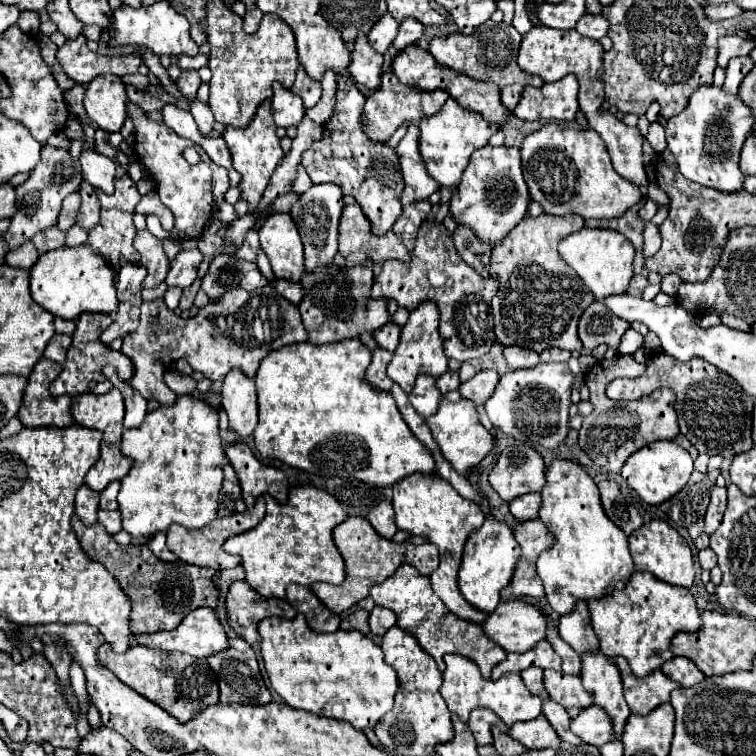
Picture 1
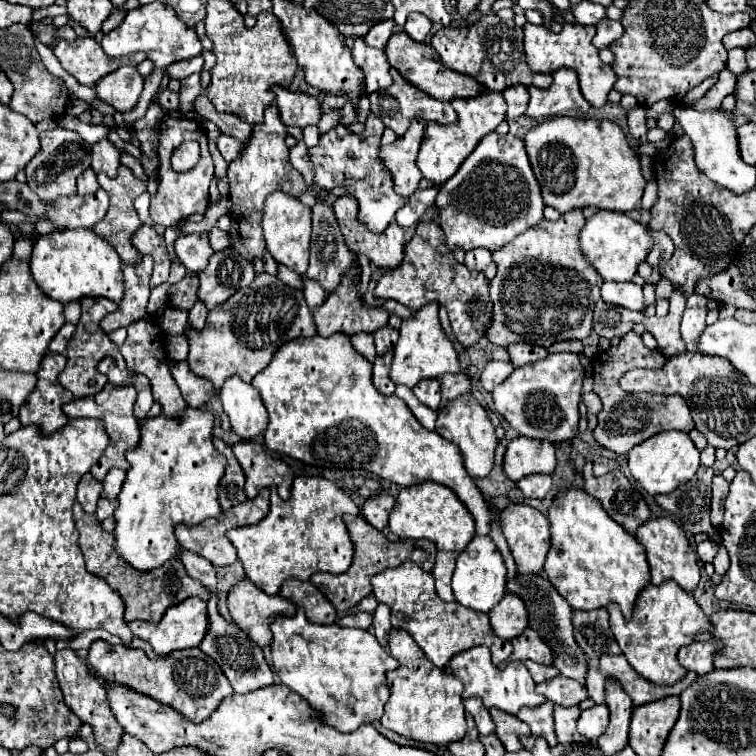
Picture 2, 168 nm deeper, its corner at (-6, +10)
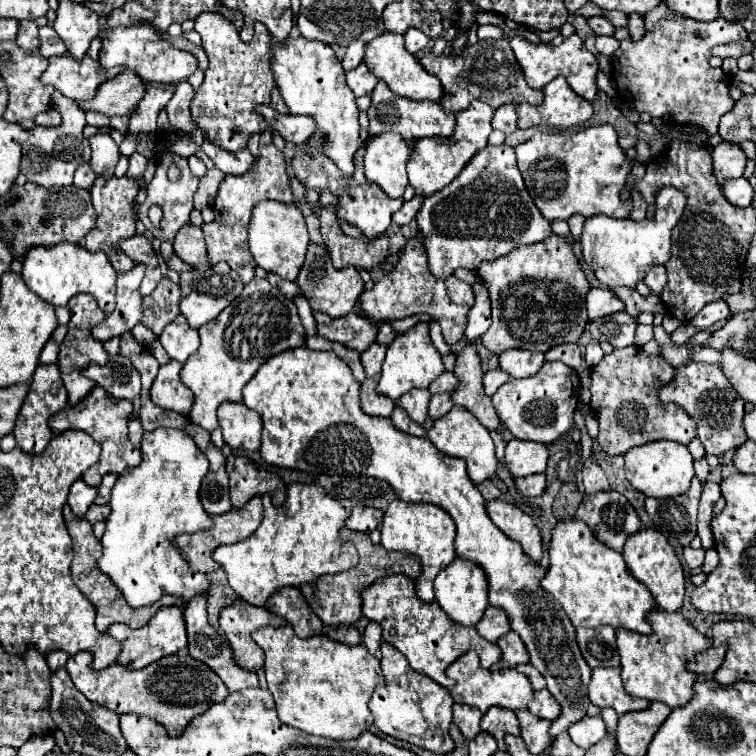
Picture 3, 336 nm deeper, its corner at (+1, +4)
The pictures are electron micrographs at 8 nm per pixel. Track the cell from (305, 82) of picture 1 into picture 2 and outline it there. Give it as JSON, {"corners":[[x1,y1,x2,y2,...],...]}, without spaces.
{"corners":[[297,72,297,74,295,74,293,82,289,84,289,90,291,90,291,92,305,92,305,94,309,94,309,96,317,96,317,94,319,94,317,88,311,88,309,84,305,84,303,72]]}

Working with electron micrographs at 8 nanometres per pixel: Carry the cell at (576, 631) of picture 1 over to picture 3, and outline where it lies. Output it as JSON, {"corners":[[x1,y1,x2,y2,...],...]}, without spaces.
{"corners":[[578,626,576,642,590,668,620,666,620,656,616,650,616,634,612,626,600,626,596,630]]}

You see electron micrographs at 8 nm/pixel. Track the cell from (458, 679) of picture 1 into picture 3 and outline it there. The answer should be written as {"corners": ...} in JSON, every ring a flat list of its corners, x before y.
{"corners":[[470,650,468,654,462,654,456,662,452,662,446,670,446,676,456,680,456,686,450,690,450,696,454,698,454,702,460,704,468,704,478,708,482,714,492,708,492,706,500,706,506,710,518,710,518,708,526,708,528,698,532,696,532,686,528,682,528,678,524,674,520,674,516,668,506,668,506,670,486,670,480,666,480,658,474,650]]}

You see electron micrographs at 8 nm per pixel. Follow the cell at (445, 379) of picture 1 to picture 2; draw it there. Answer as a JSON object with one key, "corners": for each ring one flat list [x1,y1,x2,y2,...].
{"corners":[[459,372,459,374,445,374,441,378,441,396,445,400,455,400,457,396,471,394,471,380]]}

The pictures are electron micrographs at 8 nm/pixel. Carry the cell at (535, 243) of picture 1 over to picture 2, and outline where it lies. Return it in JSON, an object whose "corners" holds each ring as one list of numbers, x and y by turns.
{"corners":[[571,210,561,214,559,220,541,220,535,228,529,228,517,236,511,244,493,252,493,262,497,264,497,276,491,280,491,302,493,302,493,326,487,330,487,338,507,348,513,342,539,344,549,348,561,340,585,340,591,334,591,318,595,302,601,298,599,288,603,278,587,264,579,248,579,232,585,224,581,210]]}

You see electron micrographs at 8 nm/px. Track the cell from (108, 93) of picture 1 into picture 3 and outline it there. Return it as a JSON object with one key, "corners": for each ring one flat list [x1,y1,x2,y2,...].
{"corners":[[124,70,116,78,104,82,100,90,96,90,96,98,92,102,78,102,78,106,84,112,102,112,106,116,130,116,132,108,142,100,144,96,144,82]]}

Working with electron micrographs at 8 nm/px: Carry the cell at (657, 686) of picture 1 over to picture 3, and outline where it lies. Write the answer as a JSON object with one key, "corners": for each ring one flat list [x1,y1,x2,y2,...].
{"corners":[[594,668,592,678,588,684,590,702,604,708,610,706,620,714,634,712,634,710,646,710,650,706,644,698,632,698,622,684,620,668]]}

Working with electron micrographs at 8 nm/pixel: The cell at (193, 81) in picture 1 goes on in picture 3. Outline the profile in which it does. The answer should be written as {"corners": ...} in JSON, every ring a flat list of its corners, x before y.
{"corners":[[186,80,180,82,176,86,176,92,174,92,172,100,166,106,166,112,168,112,168,118,170,118,170,126,176,128,176,130,192,134,194,140,200,146,204,136,192,126,192,118,190,118,190,102,192,102,192,98,194,98,194,90,192,90,190,82,186,82]]}

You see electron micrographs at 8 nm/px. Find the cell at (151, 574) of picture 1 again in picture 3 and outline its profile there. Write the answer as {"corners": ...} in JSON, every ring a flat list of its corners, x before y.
{"corners":[[68,504,64,506,64,520,68,520,66,528,68,528,68,532,72,536,72,542,74,542,74,560,72,560,72,568,70,568,72,570,72,578,74,578,74,584,80,588,80,592,86,598,90,598,90,602,96,606,96,628,100,632,106,632,114,622,124,622,130,628,142,628,144,624,148,624,148,620,156,614,156,610,162,604,174,604,174,606,182,606,182,608,186,606,186,602,182,602,178,596,164,596,158,602,154,602,150,606,144,606,144,608,128,606,124,596,116,588,116,584,112,584,112,580,98,568,98,558,102,556,102,546,100,546,100,540,92,532,92,524,86,518,72,516]]}

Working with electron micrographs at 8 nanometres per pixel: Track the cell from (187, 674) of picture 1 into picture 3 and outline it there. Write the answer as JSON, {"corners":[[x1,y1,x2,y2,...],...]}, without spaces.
{"corners":[[80,652,70,656,66,670,74,686,92,702,114,710,116,714,148,716,162,724,168,734,180,736,196,714,202,714,212,704,222,702,228,696,224,682,214,670,190,656,166,656,160,662,146,666,144,670,130,670,120,664,112,664,104,670,92,668,92,654]]}

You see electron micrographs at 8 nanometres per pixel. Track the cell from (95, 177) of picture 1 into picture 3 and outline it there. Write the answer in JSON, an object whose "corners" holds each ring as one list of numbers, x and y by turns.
{"corners":[[96,134,88,142,90,142,90,148,92,148,90,168,94,170,96,176,112,178,114,168,116,168,118,158,120,158,118,144,110,138,110,134]]}

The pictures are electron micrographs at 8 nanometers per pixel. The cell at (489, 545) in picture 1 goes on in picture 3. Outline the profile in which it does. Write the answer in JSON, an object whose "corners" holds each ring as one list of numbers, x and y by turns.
{"corners":[[456,558,452,564,442,568,442,572,434,580,434,592,436,592,436,600,442,606,442,610,454,622,464,624,464,626,476,626,480,618,484,616,484,610,490,604,488,602,488,582,486,582,484,570,480,570,476,562,464,560,464,558]]}

